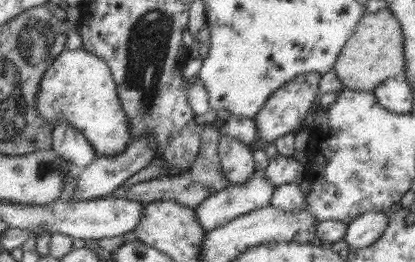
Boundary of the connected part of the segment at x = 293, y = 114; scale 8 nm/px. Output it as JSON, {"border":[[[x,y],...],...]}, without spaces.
{"border":[[[306,72],[296,76],[292,81],[288,81],[272,93],[254,117],[259,130],[259,137],[263,142],[276,141],[278,137],[291,132],[296,133],[302,127],[302,122],[306,119],[308,111],[314,107],[316,97],[319,97],[318,87],[321,77],[322,74]]]}

